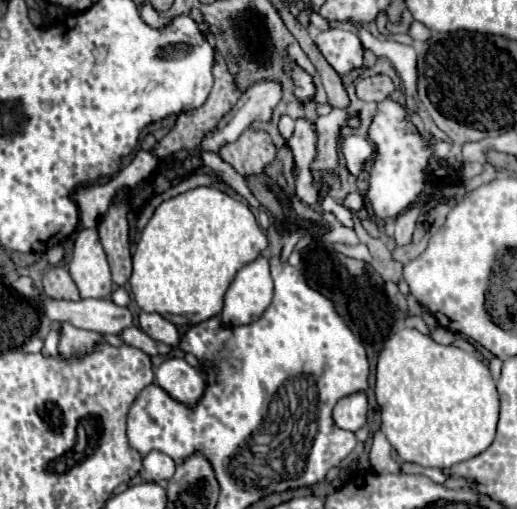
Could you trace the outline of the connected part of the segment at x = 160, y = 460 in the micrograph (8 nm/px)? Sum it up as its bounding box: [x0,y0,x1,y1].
[144,451,176,481]

